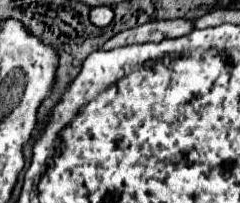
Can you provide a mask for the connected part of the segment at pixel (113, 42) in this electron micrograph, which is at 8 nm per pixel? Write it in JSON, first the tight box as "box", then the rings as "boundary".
{"box":[103,20,193,48],"boundary":[[[151,20],[143,26],[123,30],[115,34],[103,48],[117,48],[123,44],[143,44],[143,42],[161,42],[163,38],[175,38],[175,36],[185,36],[193,32],[193,20]]]}

